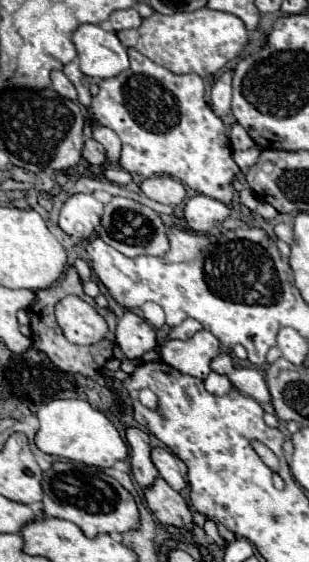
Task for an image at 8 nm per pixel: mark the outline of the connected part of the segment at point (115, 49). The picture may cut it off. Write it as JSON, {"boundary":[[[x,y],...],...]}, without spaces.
{"boundary":[[[79,25],[73,33],[79,67],[87,77],[107,79],[129,67],[127,49],[121,45],[115,31],[105,31],[99,25]]]}

